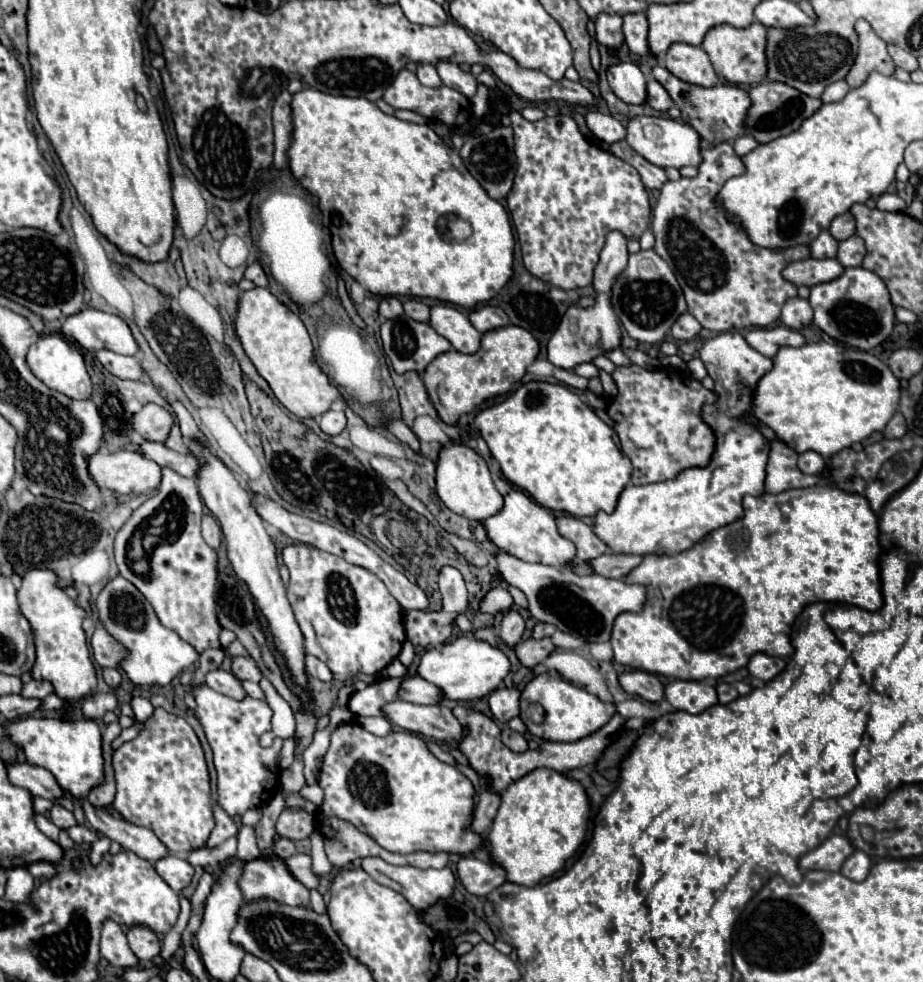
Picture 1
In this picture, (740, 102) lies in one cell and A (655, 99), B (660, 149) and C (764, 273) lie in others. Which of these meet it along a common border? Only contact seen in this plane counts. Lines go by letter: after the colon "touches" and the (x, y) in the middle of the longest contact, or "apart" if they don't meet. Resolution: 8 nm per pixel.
A: touches (665, 89)
B: touches (691, 127)
C: touches (723, 142)

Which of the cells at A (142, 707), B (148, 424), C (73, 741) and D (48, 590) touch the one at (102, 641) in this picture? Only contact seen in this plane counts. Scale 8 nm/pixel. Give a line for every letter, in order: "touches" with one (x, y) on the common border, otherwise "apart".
A: apart
B: apart
C: apart
D: touches (92, 657)

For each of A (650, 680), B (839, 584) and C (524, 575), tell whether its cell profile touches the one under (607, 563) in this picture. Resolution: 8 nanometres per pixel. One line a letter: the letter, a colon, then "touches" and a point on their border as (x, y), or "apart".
A: apart
B: touches (633, 568)
C: touches (606, 577)

